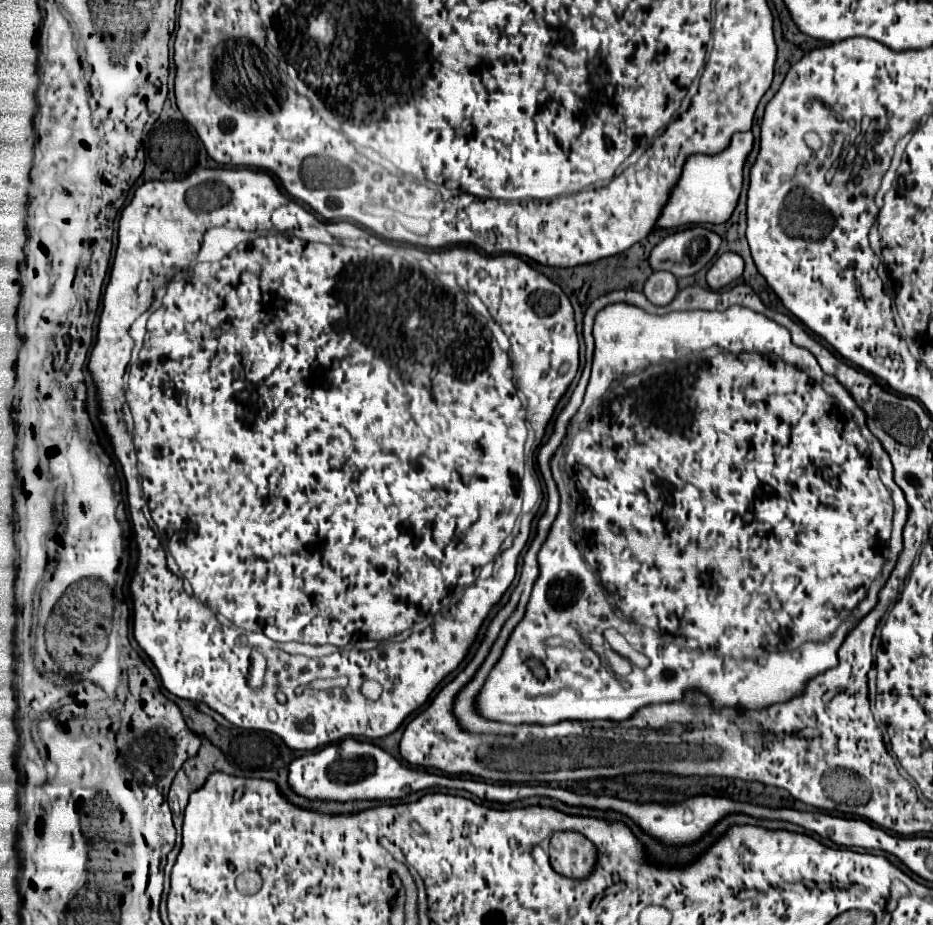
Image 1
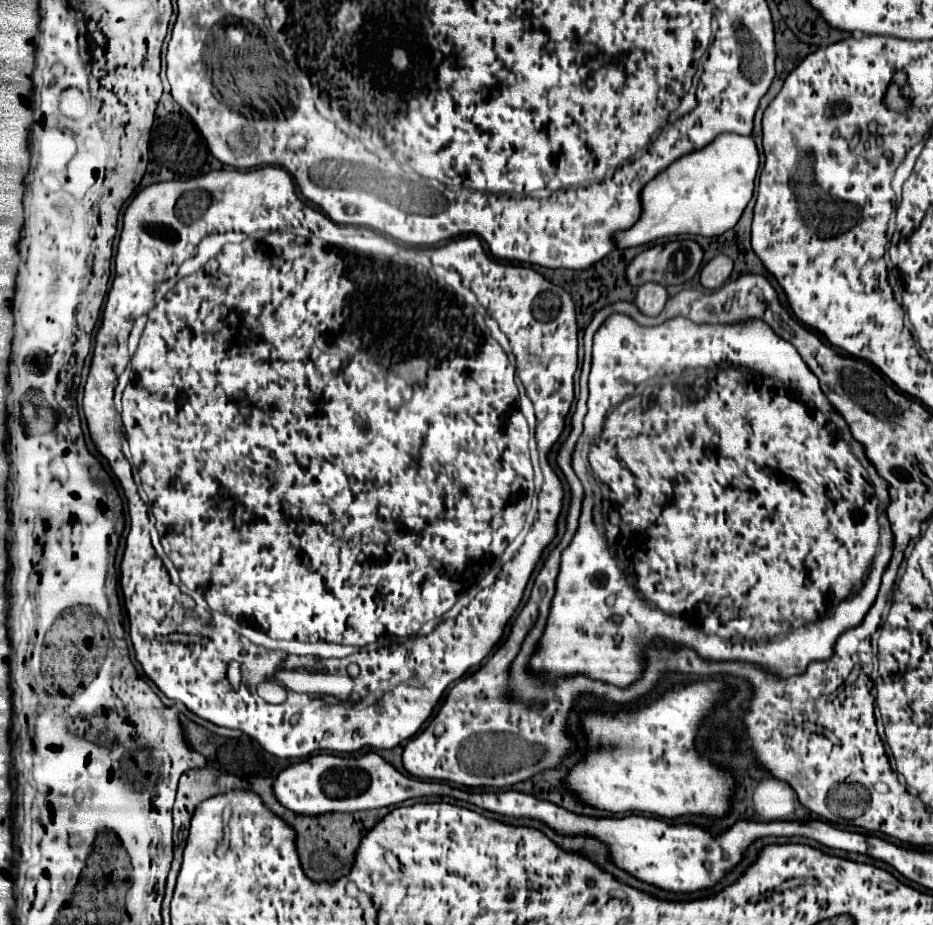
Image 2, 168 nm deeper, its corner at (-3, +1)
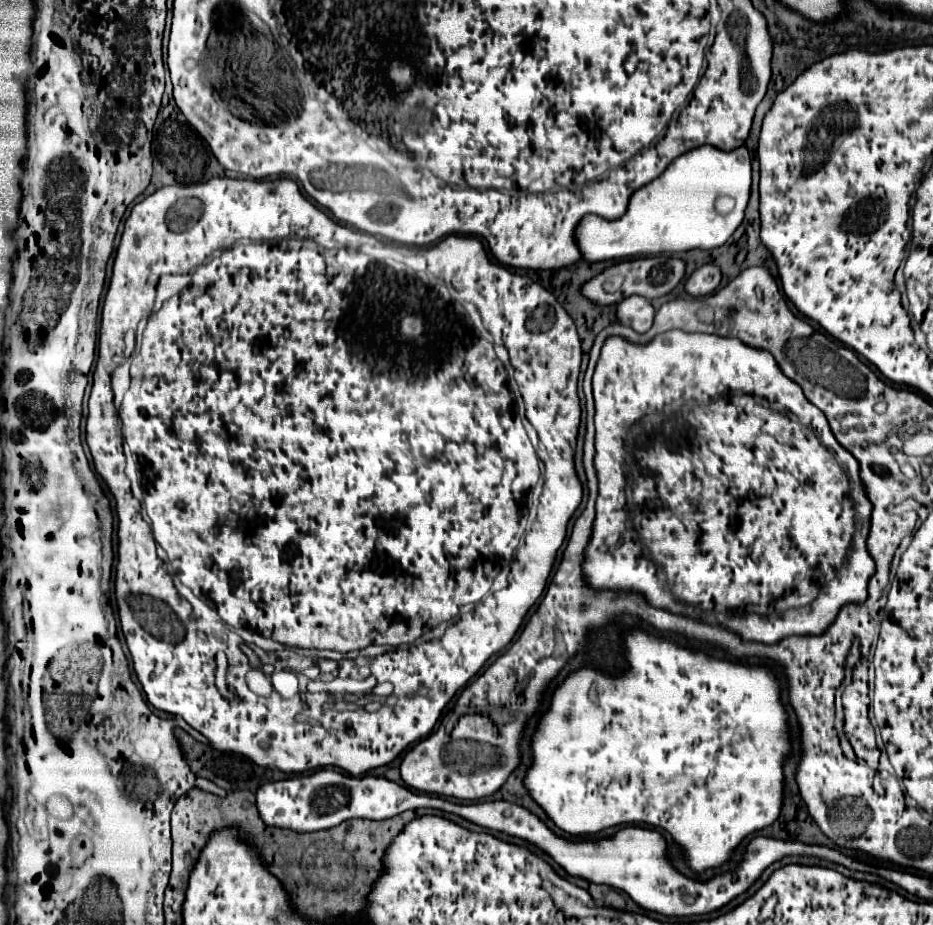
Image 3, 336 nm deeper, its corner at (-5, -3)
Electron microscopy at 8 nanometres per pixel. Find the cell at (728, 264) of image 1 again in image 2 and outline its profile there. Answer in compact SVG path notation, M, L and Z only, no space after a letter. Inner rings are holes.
M727 255L713 257L701 271L701 285L705 289L719 289L733 271L733 259Z

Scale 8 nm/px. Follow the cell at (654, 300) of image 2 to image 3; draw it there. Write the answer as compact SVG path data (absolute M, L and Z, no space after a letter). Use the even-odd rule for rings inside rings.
M627 297L617 305L617 321L621 325L629 325L637 333L645 333L651 329L655 317L655 309L643 297Z

